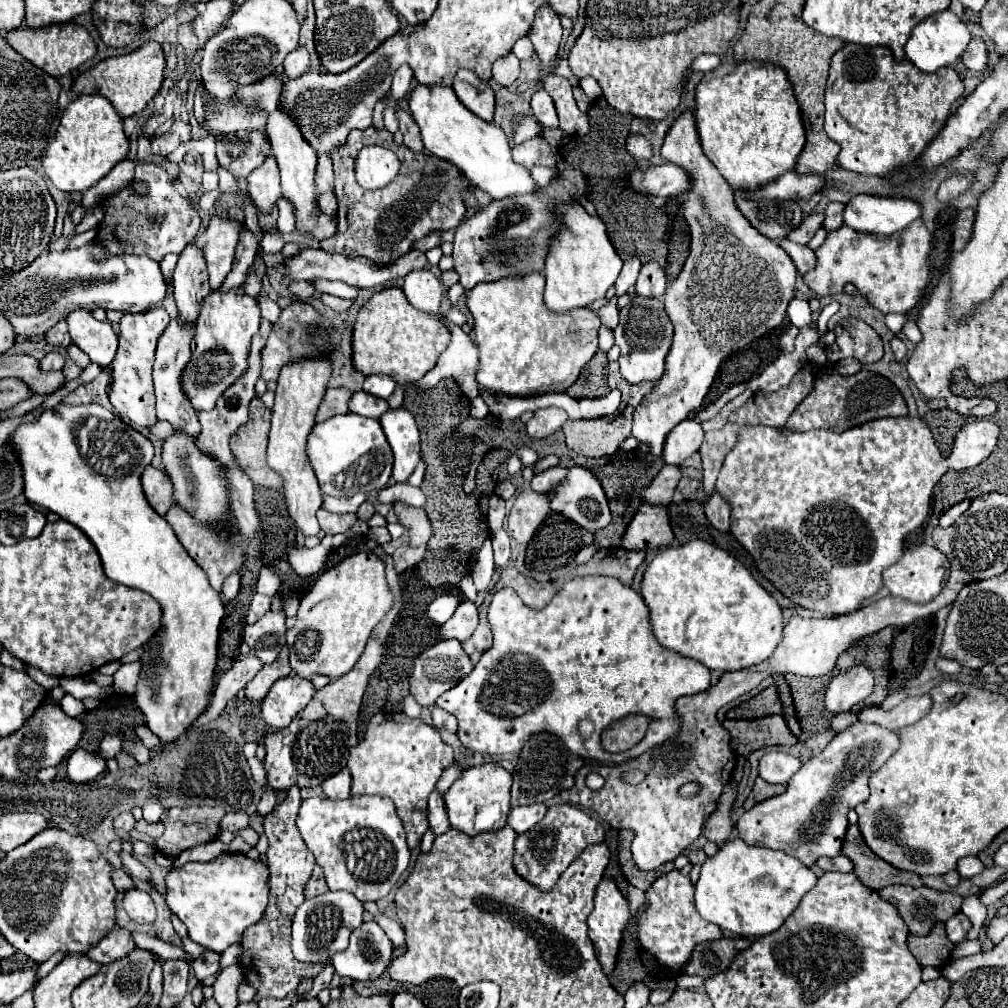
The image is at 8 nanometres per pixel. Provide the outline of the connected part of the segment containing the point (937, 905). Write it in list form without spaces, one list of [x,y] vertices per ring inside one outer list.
[[[886,886],[880,896],[890,900],[912,934],[926,936],[936,922],[944,922],[960,912],[960,896],[956,892],[940,892],[932,888]]]

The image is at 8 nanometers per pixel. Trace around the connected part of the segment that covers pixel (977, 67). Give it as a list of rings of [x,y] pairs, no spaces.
[[[972,38],[970,40],[968,48],[962,54],[962,62],[968,70],[974,70],[974,72],[984,72],[986,70],[988,50],[986,50],[986,44],[984,44],[982,38]]]

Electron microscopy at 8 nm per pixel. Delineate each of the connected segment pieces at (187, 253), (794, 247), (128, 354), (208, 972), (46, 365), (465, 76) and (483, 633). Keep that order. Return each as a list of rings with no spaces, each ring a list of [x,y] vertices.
[[[196,242],[188,244],[188,248],[184,248],[184,252],[180,254],[174,270],[172,288],[180,322],[196,324],[200,302],[210,294],[204,254],[200,252],[200,248],[196,248]]]
[[[788,238],[786,240],[778,240],[778,244],[792,258],[792,262],[794,262],[794,266],[796,266],[796,270],[800,274],[806,274],[808,270],[812,270],[816,266],[816,256],[814,256],[814,252],[808,246],[800,246],[796,242],[790,242]]]
[[[154,308],[142,314],[124,314],[120,320],[120,346],[114,362],[110,364],[110,374],[114,376],[114,384],[110,388],[112,406],[130,418],[138,426],[156,424],[156,396],[152,384],[152,366],[154,366],[154,350],[158,344],[158,336],[168,326],[168,312],[164,308]]]
[[[206,952],[202,958],[196,958],[194,960],[194,974],[198,980],[204,980],[206,976],[212,976],[220,970],[218,966],[218,960],[220,960],[220,954],[218,952]]]
[[[50,352],[40,360],[40,370],[62,370],[62,366],[64,366],[64,358],[56,352]]]
[[[462,68],[456,74],[452,88],[454,88],[456,96],[460,98],[460,102],[470,112],[474,112],[478,118],[482,118],[486,122],[492,122],[496,98],[494,98],[494,90],[488,82],[484,82],[484,80],[480,82],[480,78],[472,70]]]
[[[488,598],[484,600],[484,604],[482,604],[478,610],[480,610],[478,628],[474,630],[474,634],[472,634],[466,642],[462,642],[462,648],[464,648],[466,654],[472,654],[472,652],[485,652],[490,648],[490,644],[492,644],[492,632],[486,616]]]

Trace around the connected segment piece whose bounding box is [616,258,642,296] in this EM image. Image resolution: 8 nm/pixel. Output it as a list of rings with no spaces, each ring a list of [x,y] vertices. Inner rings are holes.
[[[630,258],[624,262],[624,268],[616,280],[616,296],[622,296],[628,292],[630,286],[634,286],[636,278],[638,278],[638,272],[640,272],[640,260],[638,258]]]

